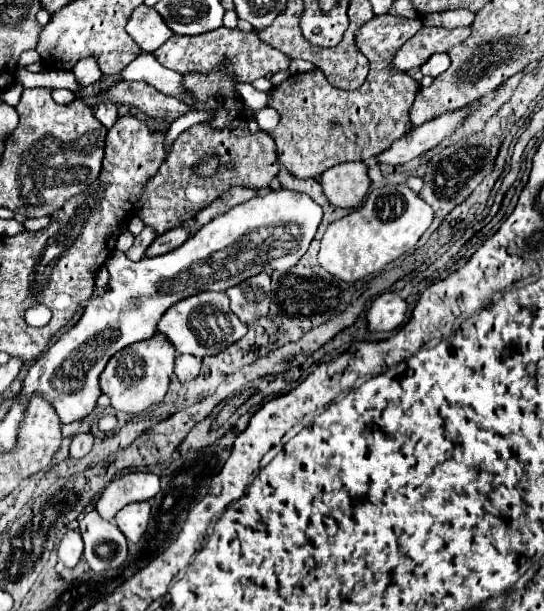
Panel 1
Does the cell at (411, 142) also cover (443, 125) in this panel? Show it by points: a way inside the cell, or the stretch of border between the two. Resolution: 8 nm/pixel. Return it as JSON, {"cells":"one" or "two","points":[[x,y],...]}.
{"cells":"one","points":[[427,131]]}

